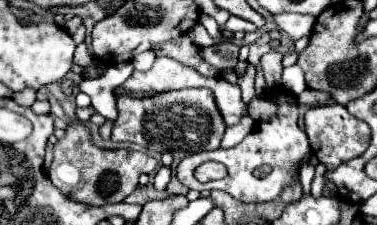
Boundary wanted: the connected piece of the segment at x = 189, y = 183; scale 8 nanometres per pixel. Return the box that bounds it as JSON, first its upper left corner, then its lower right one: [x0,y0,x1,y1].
[176,89,310,203]

